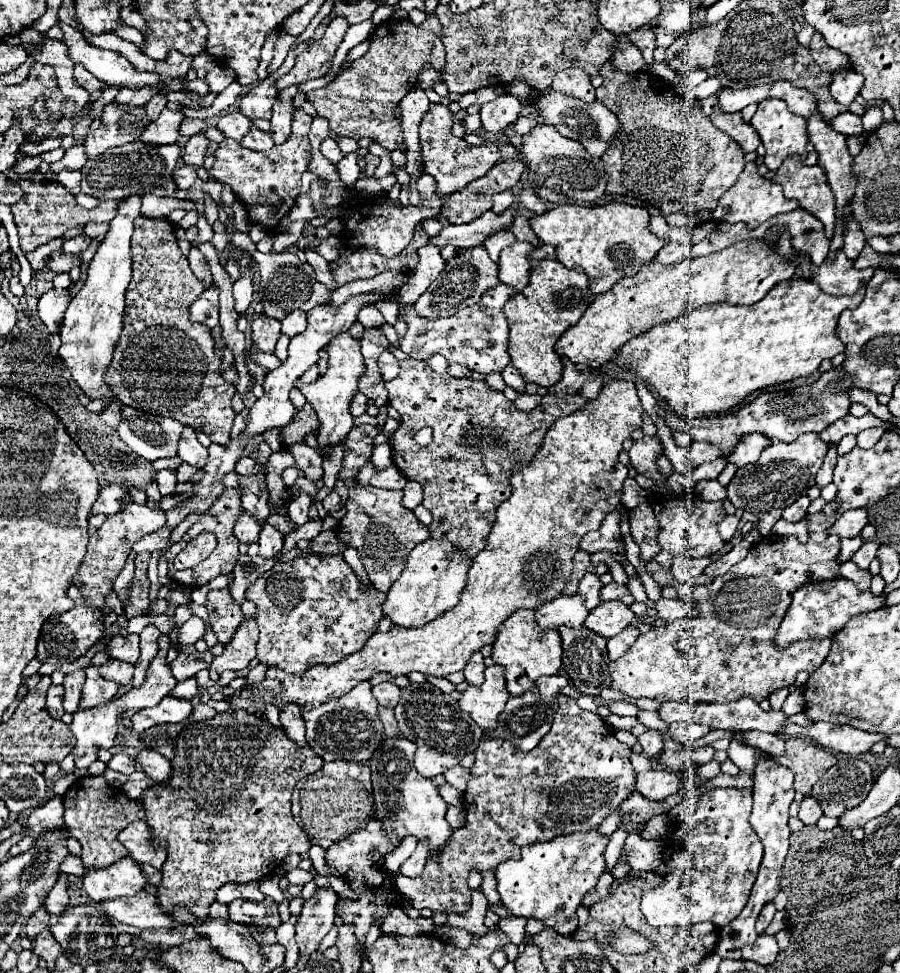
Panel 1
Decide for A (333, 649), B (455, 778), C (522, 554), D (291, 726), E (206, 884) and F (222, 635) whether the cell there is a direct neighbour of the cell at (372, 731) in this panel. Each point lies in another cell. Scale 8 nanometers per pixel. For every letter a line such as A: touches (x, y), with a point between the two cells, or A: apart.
A: apart
B: apart
C: touches (335, 698)
D: touches (305, 725)
E: touches (315, 752)
F: apart

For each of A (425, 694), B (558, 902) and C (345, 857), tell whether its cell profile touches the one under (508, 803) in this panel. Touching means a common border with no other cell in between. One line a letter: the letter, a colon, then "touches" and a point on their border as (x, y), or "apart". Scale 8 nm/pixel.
A: touches (477, 744)
B: touches (542, 841)
C: touches (402, 894)

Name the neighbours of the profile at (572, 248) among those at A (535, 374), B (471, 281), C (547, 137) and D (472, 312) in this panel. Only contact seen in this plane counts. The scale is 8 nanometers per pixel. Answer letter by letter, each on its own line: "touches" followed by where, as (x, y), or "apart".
A: touches (576, 267)
B: apart
C: touches (575, 203)
D: apart

